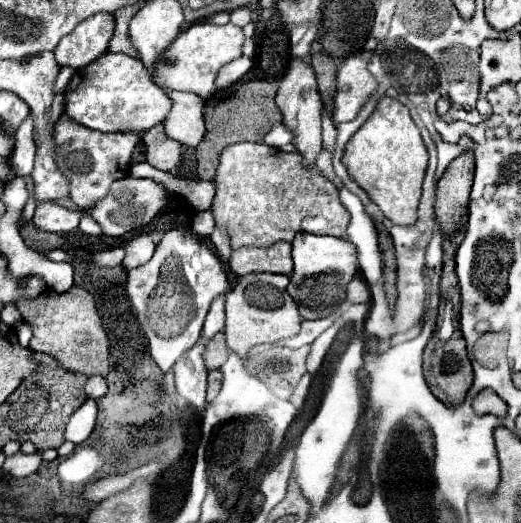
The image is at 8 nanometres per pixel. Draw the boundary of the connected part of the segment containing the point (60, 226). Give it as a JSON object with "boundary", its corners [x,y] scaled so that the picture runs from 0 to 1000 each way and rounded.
{"boundary":[[[75,386],[63,413],[63,432],[83,444],[132,444],[148,436],[159,405],[136,405],[106,386]]]}

